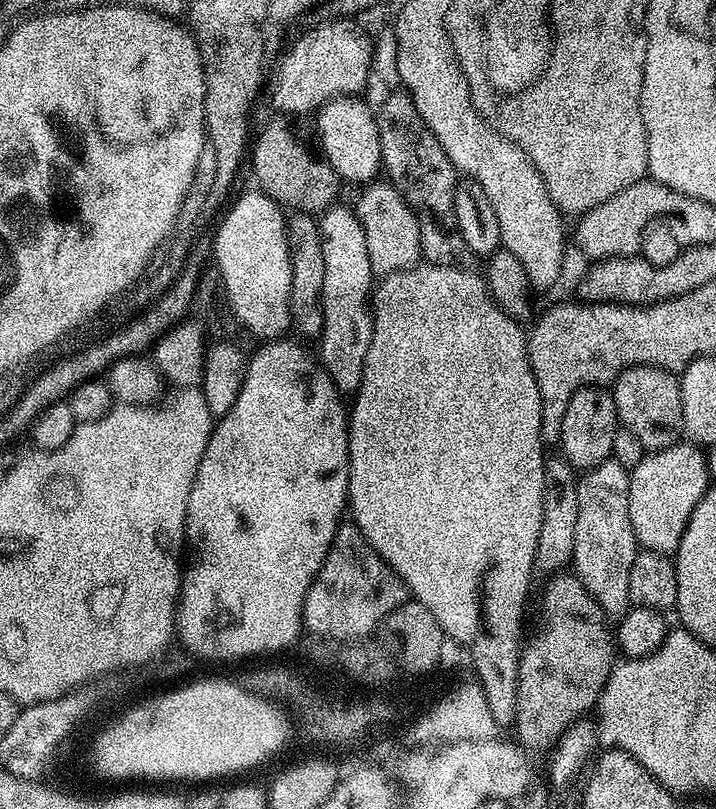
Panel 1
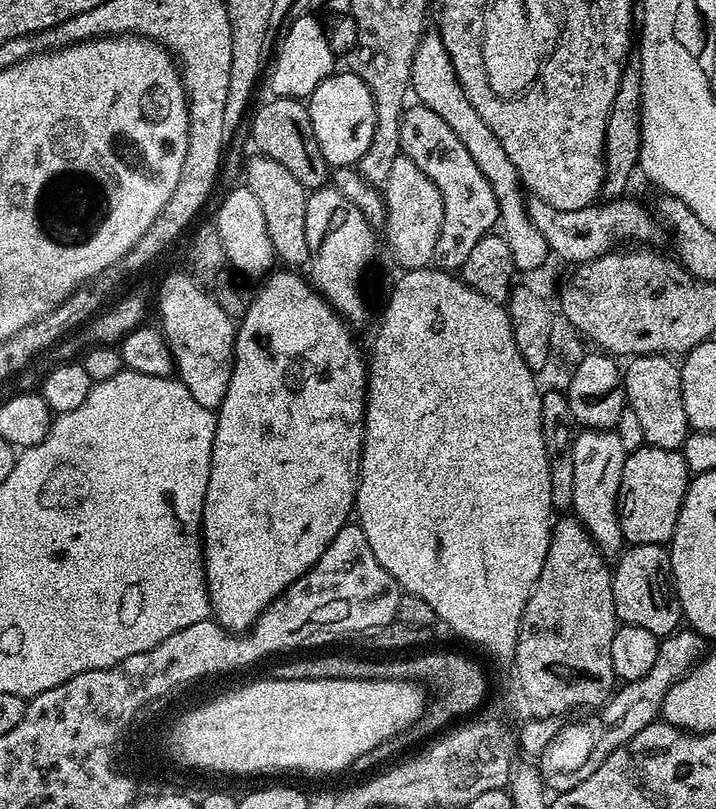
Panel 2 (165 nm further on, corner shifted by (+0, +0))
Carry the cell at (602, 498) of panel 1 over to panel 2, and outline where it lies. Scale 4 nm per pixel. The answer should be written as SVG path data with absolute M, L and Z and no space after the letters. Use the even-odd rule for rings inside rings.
M583 429L572 441L574 458L574 498L572 510L576 518L584 524L601 555L617 557L625 545L621 533L619 497L621 490L622 466L628 454L614 430Z

